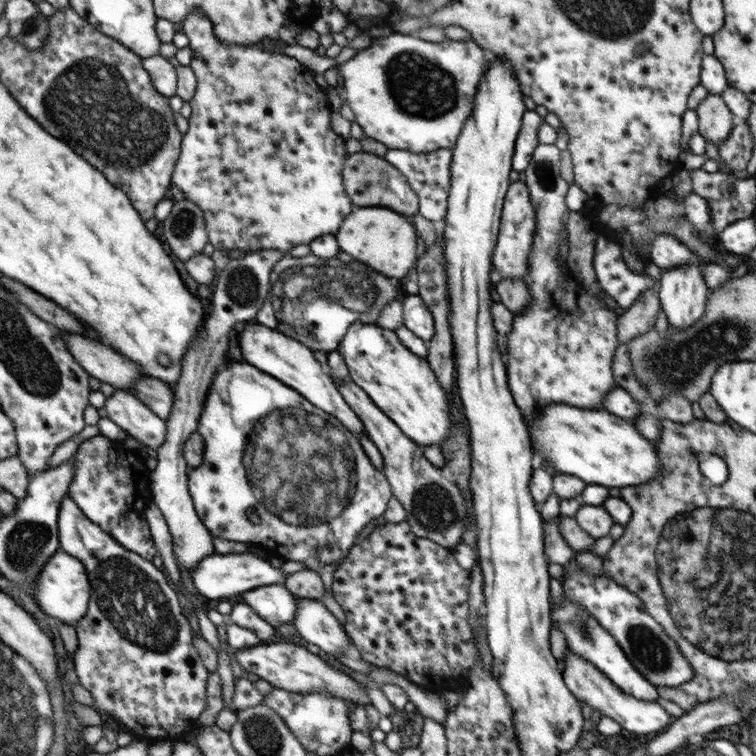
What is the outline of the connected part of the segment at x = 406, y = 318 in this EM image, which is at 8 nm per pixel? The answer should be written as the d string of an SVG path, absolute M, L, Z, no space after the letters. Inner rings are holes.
M406 294L403 300L403 324L425 342L432 340L436 334L432 313L418 295Z

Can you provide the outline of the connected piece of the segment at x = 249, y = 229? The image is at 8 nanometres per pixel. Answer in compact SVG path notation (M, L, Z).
M197 10L191 12L185 22L179 25L179 30L186 34L192 51L192 60L189 64L197 78L197 87L194 96L189 100L192 108L189 118L189 129L183 134L181 159L177 160L173 183L183 192L188 201L194 202L205 214L209 230L210 244L216 249L243 250L253 253L262 250L279 250L282 255L289 255L290 250L298 244L310 244L322 235L336 235L340 224L353 210L352 200L346 196L342 169L347 159L345 139L336 135L332 129L330 115L333 112L327 92L316 81L311 70L298 62L296 58L277 53L263 47L262 43L248 46L227 45L218 40L213 24L208 17Z

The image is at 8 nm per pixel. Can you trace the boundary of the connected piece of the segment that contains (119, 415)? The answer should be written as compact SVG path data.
M116 390L105 401L107 417L130 437L150 449L157 448L166 438L165 420L156 416L138 397L128 391Z

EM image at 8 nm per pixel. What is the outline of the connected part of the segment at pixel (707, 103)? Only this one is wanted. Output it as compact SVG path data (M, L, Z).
M709 94L695 111L699 120L697 131L716 145L730 136L737 122L721 95Z

